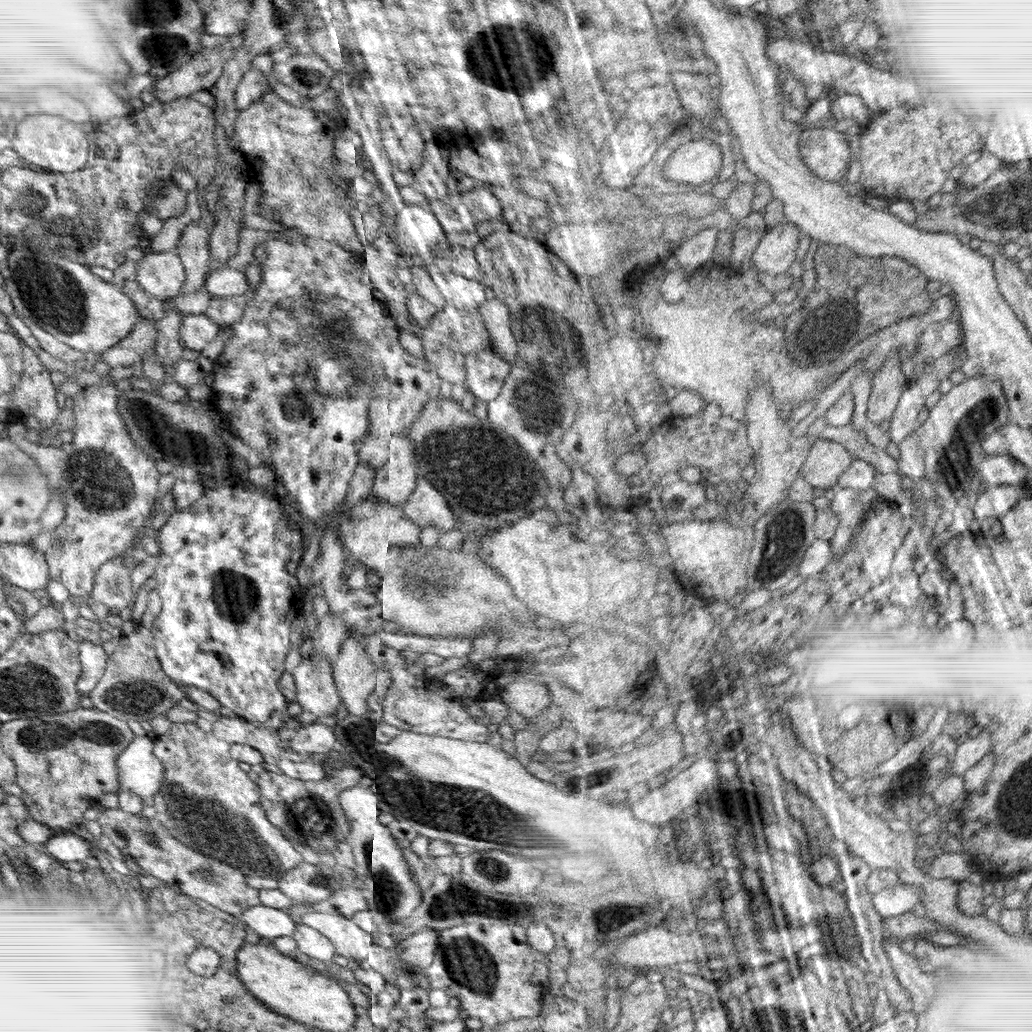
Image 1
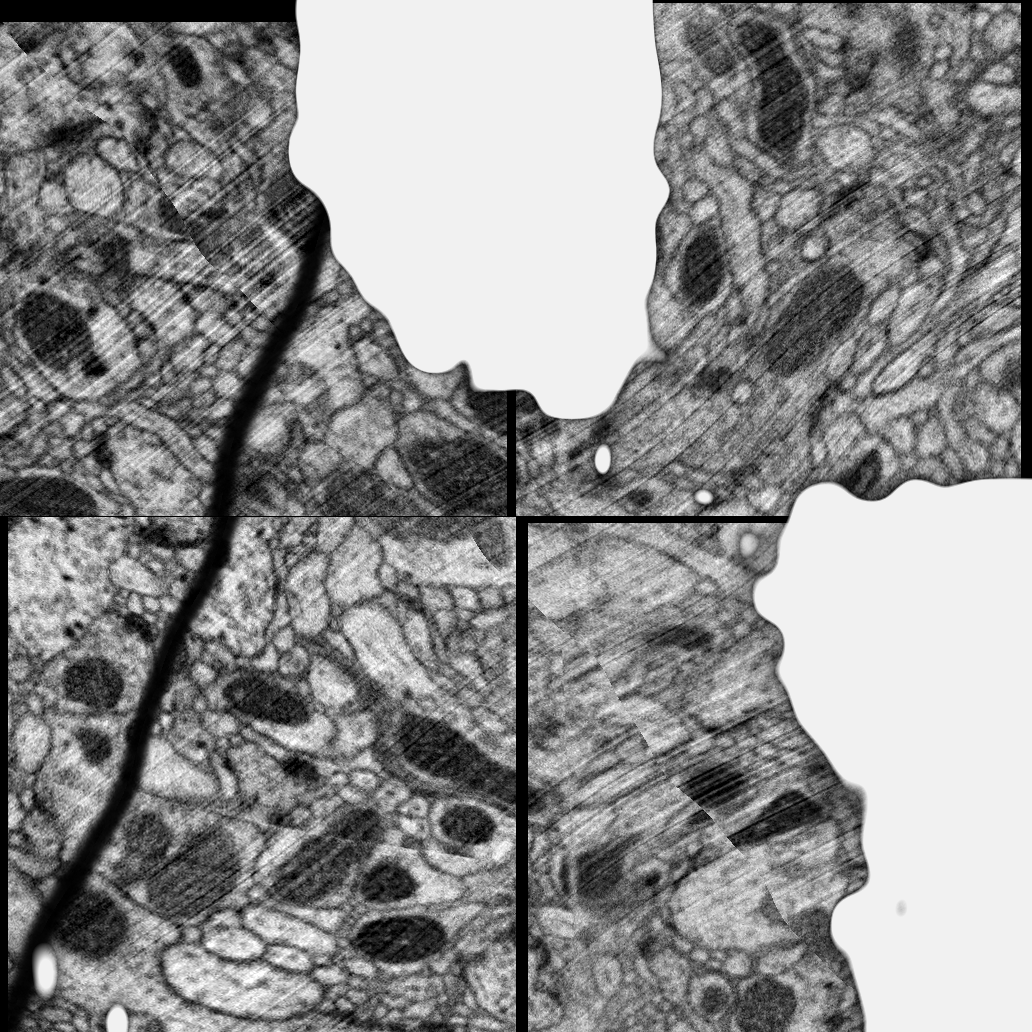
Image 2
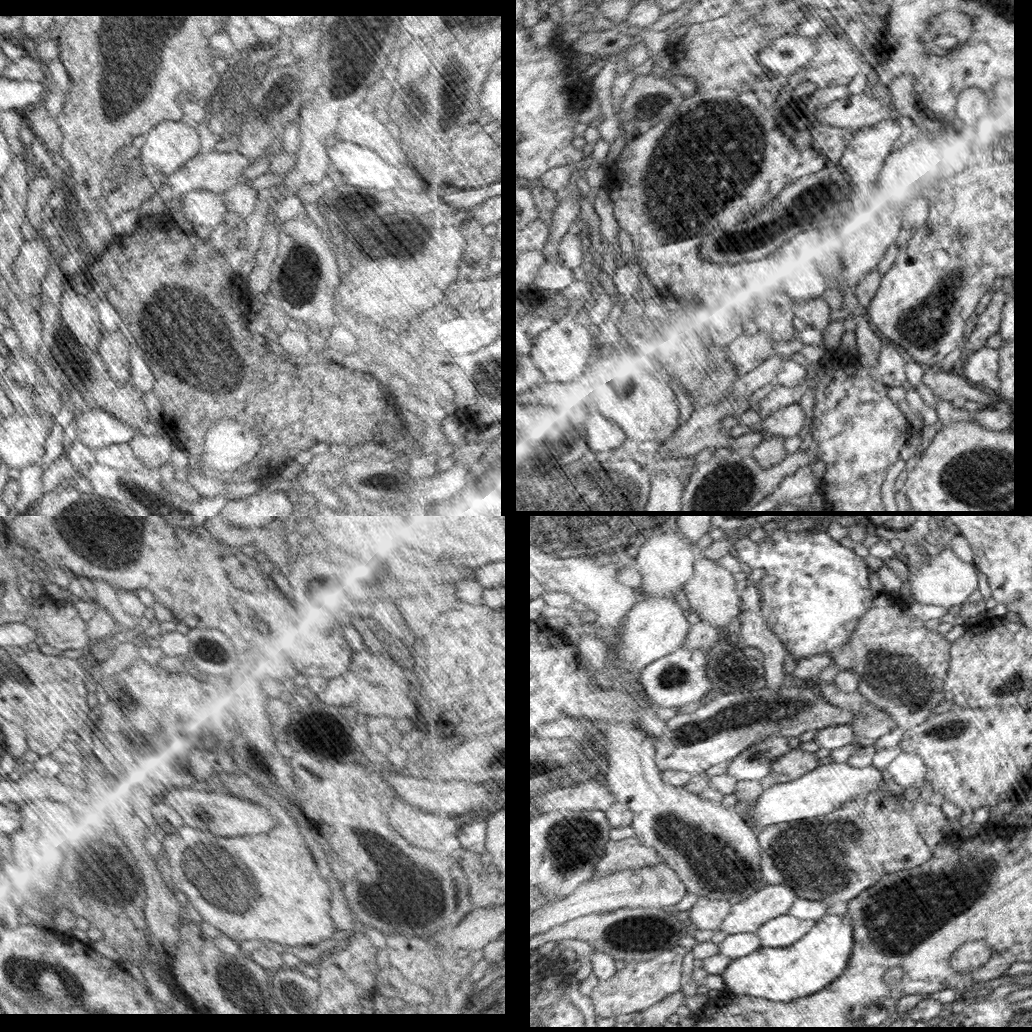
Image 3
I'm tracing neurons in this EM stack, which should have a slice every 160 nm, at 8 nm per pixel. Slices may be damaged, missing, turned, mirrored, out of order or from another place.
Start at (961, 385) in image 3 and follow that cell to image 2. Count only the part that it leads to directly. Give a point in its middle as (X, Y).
(177, 442)

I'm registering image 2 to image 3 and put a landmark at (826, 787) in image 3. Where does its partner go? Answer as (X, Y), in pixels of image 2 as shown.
(204, 781)

